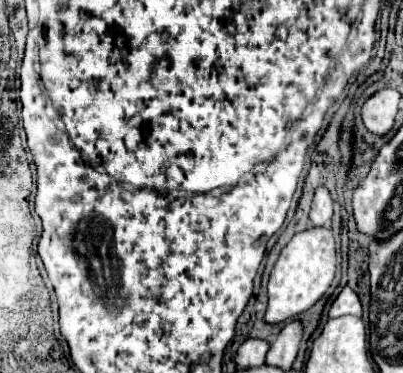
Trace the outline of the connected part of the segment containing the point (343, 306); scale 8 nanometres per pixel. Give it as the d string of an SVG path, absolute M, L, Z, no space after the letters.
M344 287L330 307L330 317L342 317L342 315L356 315L356 317L362 315L362 303L350 287Z

